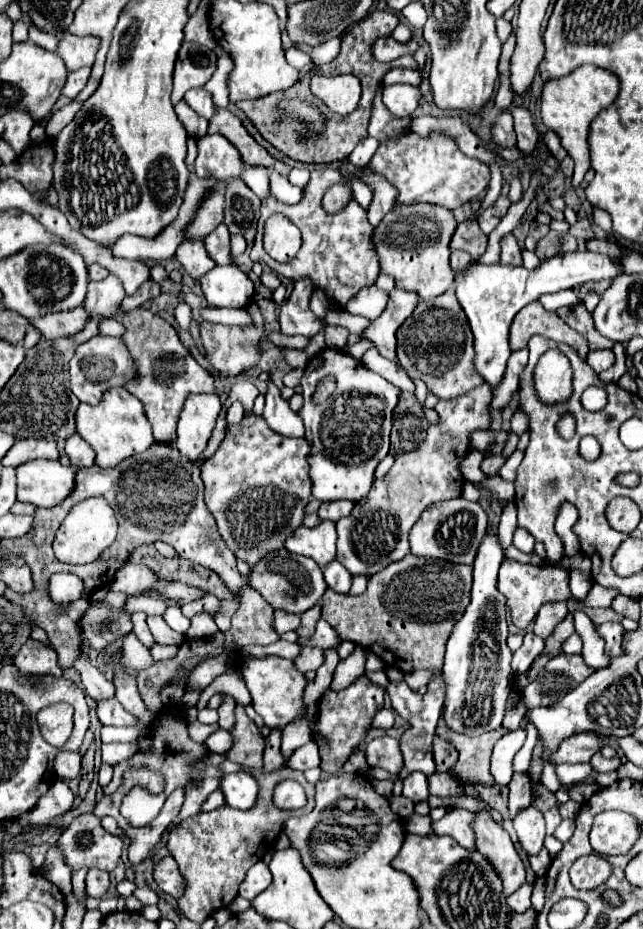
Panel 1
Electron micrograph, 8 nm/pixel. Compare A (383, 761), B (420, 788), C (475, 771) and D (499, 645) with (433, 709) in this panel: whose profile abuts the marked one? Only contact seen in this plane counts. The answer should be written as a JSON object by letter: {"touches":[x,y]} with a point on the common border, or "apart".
{"A":{"touches":[402,756]},"B":{"touches":[414,772]},"C":{"touches":[436,724]},"D":{"touches":[446,689]}}

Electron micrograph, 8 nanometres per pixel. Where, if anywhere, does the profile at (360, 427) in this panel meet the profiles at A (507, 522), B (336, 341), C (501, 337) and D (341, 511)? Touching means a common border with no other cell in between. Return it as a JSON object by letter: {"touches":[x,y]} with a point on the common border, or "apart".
{"A":"apart","B":{"touches":[334,348]},"C":"apart","D":{"touches":[339,499]}}

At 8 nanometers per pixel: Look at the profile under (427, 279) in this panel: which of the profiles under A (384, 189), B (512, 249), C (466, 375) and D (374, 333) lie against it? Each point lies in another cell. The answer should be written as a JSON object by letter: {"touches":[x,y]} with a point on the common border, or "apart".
{"A":{"touches":[385,215]},"B":"apart","C":{"touches":[436,296]},"D":{"touches":[409,291]}}

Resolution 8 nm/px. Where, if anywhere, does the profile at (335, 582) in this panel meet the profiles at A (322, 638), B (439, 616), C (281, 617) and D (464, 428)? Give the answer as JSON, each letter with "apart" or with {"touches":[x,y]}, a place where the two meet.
{"A":"apart","B":{"touches":[338,592]},"C":"apart","D":{"touches":[345,567]}}

